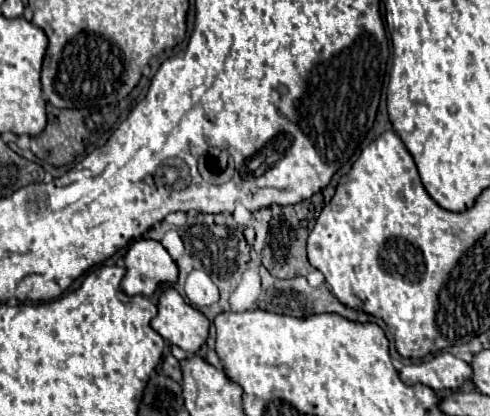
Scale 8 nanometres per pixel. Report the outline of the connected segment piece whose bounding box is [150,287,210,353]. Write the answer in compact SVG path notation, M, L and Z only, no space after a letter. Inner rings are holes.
M166 287L158 299L158 315L150 325L172 345L196 353L208 337L210 321L188 305L174 287Z

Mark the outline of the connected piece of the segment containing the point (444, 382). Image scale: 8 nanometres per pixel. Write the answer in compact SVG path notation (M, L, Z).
M440 353L428 361L404 365L398 373L406 385L414 385L420 381L434 391L456 391L462 387L464 381L472 377L472 367L450 353Z

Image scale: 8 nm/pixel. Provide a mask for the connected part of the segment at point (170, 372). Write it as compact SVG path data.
M174 355L164 357L164 361L162 361L162 371L164 371L168 377L172 377L174 381L180 381L180 379L182 379L182 371L180 371L178 359L176 359Z

